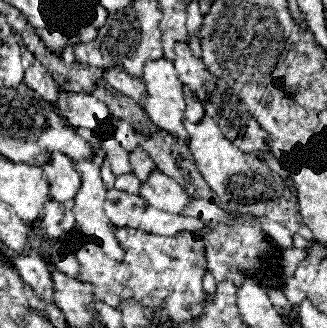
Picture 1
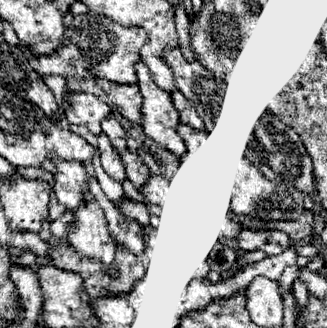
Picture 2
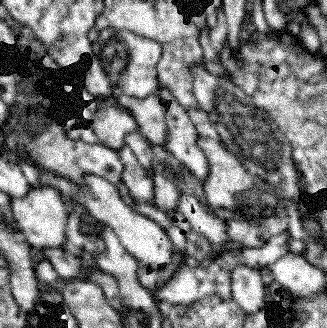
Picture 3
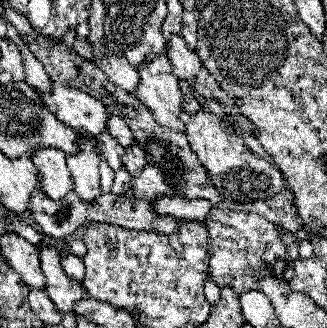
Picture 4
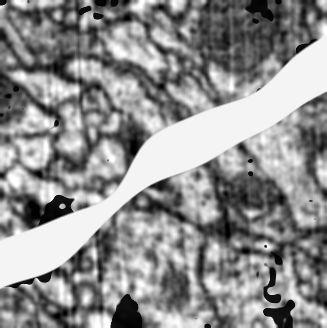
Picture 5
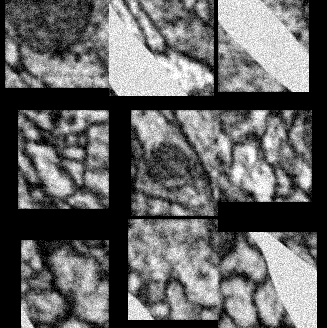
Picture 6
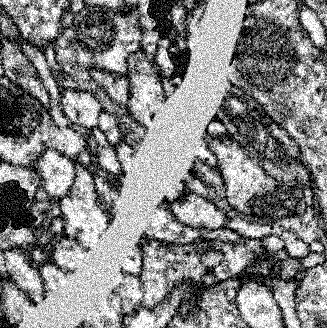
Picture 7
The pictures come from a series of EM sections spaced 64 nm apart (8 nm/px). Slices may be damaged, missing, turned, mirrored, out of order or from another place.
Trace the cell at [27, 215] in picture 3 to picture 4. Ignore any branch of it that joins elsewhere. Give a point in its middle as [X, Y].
[15, 181]

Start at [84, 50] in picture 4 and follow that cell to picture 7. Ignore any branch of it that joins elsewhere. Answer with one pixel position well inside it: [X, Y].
[97, 40]

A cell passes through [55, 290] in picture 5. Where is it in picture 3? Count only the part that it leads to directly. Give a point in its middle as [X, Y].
[101, 327]

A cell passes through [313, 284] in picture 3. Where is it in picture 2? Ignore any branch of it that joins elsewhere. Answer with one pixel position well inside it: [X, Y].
[318, 285]

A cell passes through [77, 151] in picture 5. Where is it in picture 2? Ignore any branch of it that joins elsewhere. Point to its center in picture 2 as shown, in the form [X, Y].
[88, 234]

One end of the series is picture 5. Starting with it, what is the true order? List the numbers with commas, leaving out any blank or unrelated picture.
5, 6, 4, 1, 7, 2, 3

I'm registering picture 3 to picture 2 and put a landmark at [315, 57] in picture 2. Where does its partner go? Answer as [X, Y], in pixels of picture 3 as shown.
[290, 44]

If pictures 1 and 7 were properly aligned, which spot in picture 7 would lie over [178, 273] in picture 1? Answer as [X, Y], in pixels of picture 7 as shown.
[185, 277]

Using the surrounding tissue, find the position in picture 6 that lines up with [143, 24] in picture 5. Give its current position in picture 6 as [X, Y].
[256, 135]

